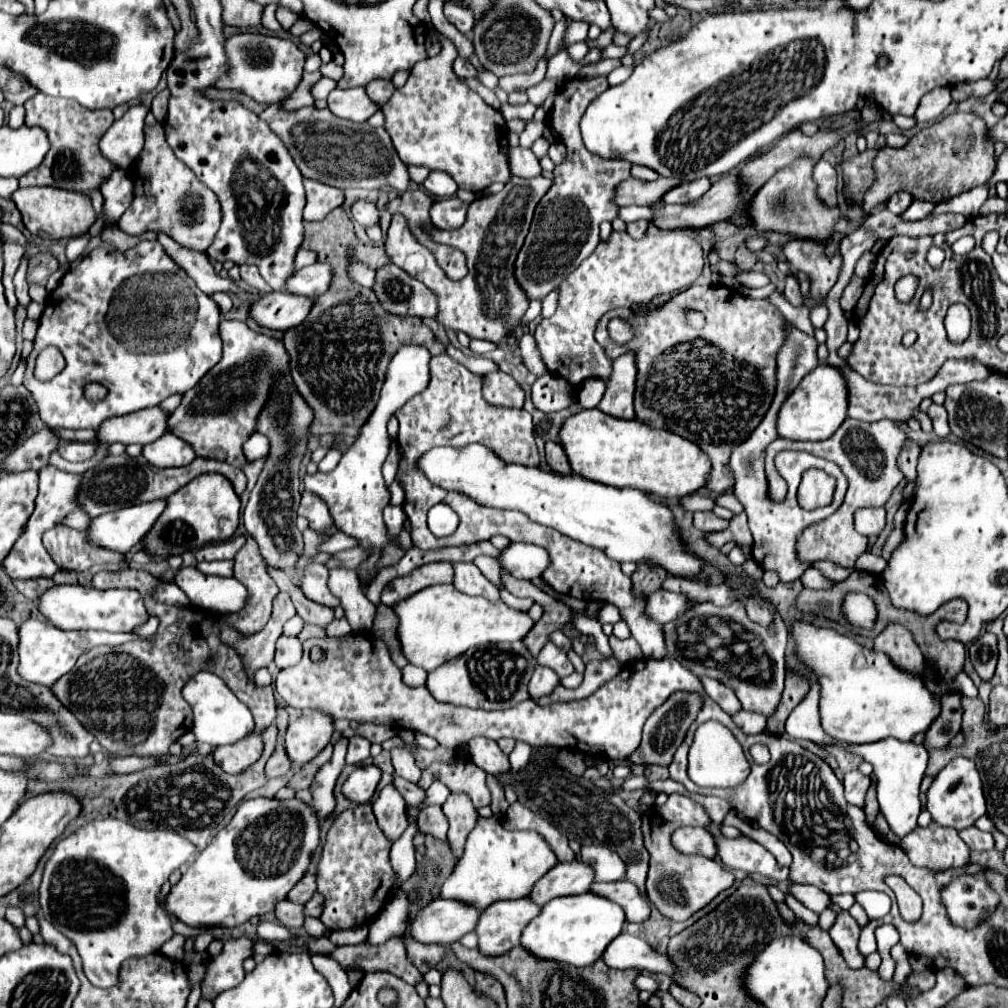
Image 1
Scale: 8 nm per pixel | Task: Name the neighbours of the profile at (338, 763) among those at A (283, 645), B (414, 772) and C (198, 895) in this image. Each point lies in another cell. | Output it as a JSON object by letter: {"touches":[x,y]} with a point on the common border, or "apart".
{"A":"apart","B":"apart","C":{"touches":[314,811]}}

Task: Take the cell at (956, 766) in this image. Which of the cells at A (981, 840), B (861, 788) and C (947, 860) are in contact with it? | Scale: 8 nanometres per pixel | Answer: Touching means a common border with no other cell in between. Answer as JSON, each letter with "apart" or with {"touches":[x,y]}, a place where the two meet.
{"A":{"touches":[965,828]},"B":"apart","C":{"touches":[945,826]}}

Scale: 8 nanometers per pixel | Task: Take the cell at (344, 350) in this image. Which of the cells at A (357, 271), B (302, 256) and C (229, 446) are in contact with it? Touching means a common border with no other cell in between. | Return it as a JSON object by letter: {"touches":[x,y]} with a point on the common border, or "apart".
{"A":{"touches":[351,280]},"B":{"touches":[310,250]},"C":{"touches":[288,356]}}

